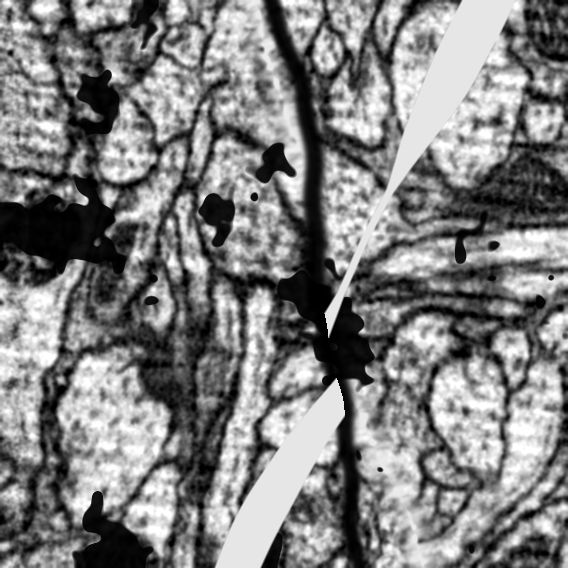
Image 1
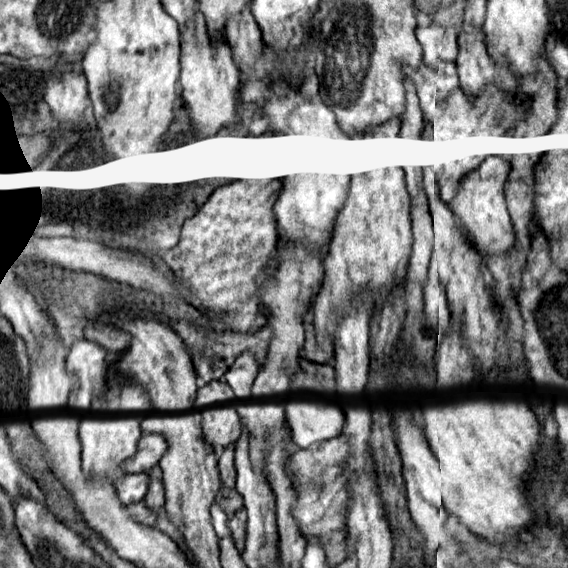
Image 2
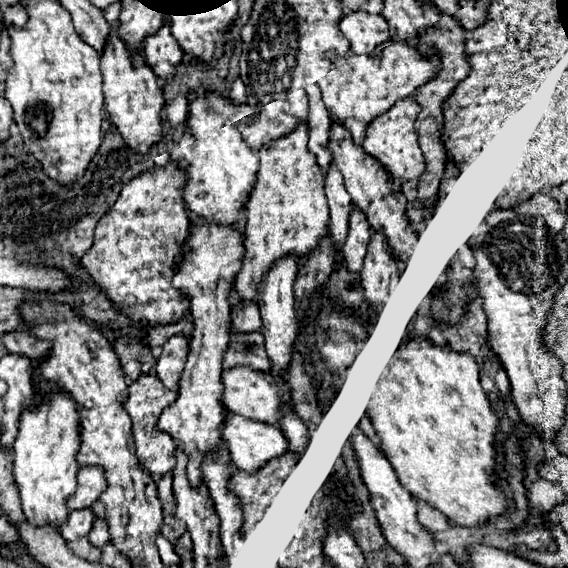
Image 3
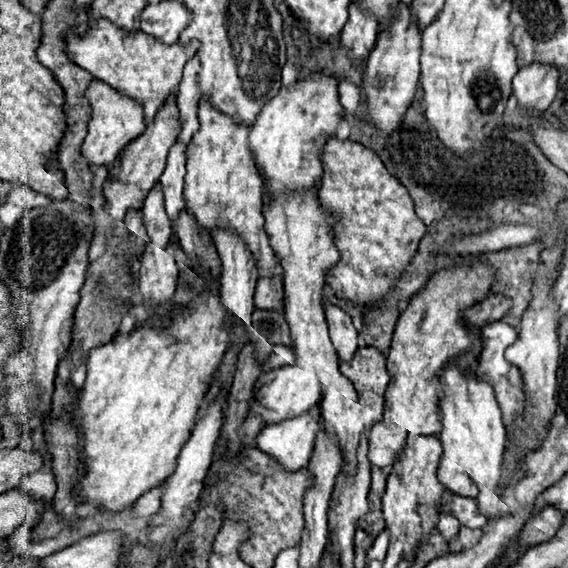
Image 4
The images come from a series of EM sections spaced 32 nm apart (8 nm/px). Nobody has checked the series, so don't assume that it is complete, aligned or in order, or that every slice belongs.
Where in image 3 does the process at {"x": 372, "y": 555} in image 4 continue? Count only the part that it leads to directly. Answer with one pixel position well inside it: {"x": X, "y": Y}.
{"x": 165, "y": 550}

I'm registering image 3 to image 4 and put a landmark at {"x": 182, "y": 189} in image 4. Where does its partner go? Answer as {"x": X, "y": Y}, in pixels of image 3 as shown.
{"x": 328, "y": 209}

